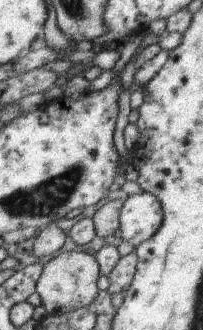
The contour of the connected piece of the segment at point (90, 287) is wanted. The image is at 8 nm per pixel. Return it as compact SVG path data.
M75 251L64 252L64 254L56 256L43 267L42 274L37 280L35 291L40 295L41 304L47 313L72 312L88 307L93 302L99 293L98 279L100 277L99 266L94 255L91 256L87 253Z

